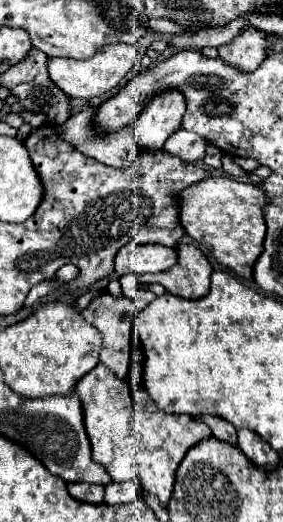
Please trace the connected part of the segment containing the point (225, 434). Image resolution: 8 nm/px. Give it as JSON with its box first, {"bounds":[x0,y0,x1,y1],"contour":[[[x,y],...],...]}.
{"bounds":[200,416,238,446],"contour":[[[200,416],[200,420],[210,426],[212,434],[214,434],[216,438],[220,438],[220,440],[226,442],[226,444],[236,446],[236,442],[238,442],[238,440],[236,440],[236,428],[234,428],[230,422],[226,422],[226,420],[218,418],[218,416]]]}

